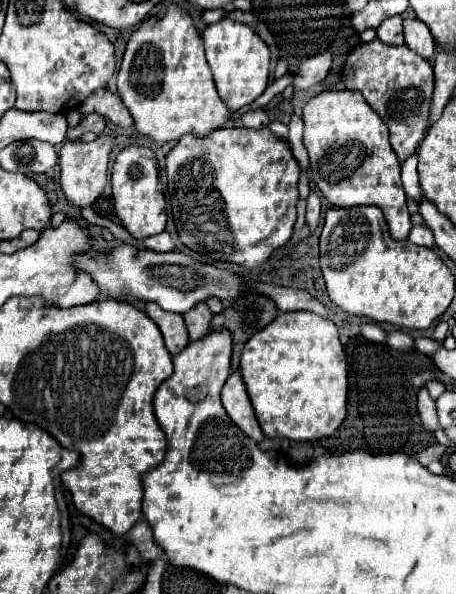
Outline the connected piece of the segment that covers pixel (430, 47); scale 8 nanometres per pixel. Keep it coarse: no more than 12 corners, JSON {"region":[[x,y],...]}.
{"region":[[418,18],[404,20],[406,46],[430,58],[434,38]]}

